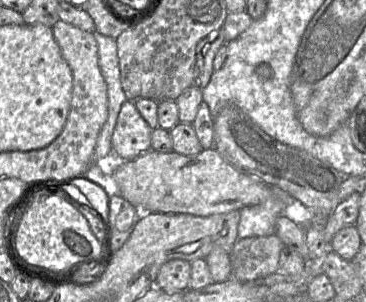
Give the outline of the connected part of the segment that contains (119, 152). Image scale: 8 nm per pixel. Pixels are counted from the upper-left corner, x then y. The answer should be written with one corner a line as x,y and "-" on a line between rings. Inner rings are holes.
126,100
119,111
116,125
111,137
114,159
109,161
127,161
151,150
152,129
138,112
134,101

